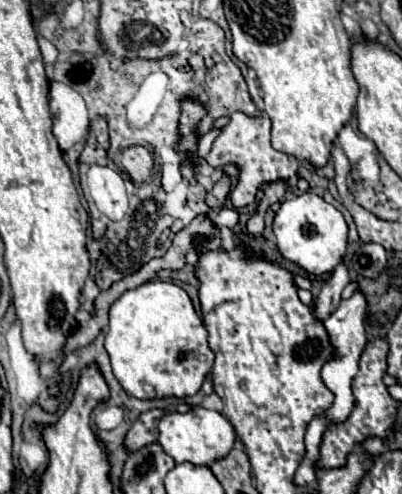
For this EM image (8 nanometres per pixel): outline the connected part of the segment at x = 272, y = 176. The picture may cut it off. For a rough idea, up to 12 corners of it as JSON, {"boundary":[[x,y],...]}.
{"boundary":[[235,112],[205,158],[239,166],[235,208],[261,184],[297,176],[299,160],[269,142],[269,116]]}

